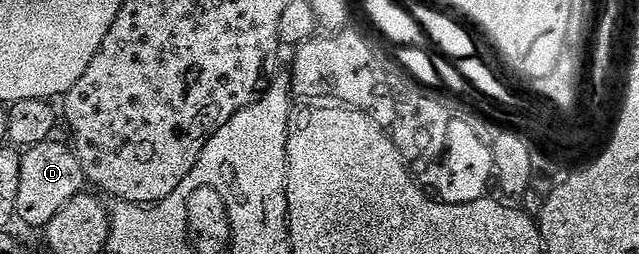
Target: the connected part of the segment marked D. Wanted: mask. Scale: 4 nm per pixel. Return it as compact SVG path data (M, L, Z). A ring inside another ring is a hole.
M49 141L29 147L20 157L16 219L28 227L42 229L50 221L54 221L54 217L58 217L58 213L66 209L68 202L86 187L84 170L75 150L67 142L56 142Z

